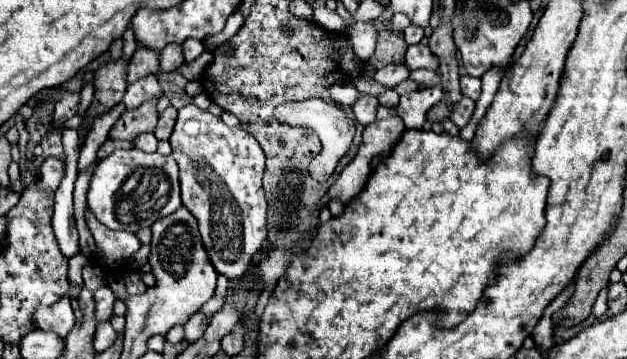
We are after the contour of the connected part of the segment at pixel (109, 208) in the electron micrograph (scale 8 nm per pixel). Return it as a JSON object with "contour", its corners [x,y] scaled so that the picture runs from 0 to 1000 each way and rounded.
{"contour":[[[183,418],[171,440],[158,446],[139,529],[139,579],[152,607],[177,641],[199,641],[219,652],[225,635],[238,635],[254,607],[270,602],[289,574],[285,468],[273,435],[250,423],[234,429],[225,418]]]}

